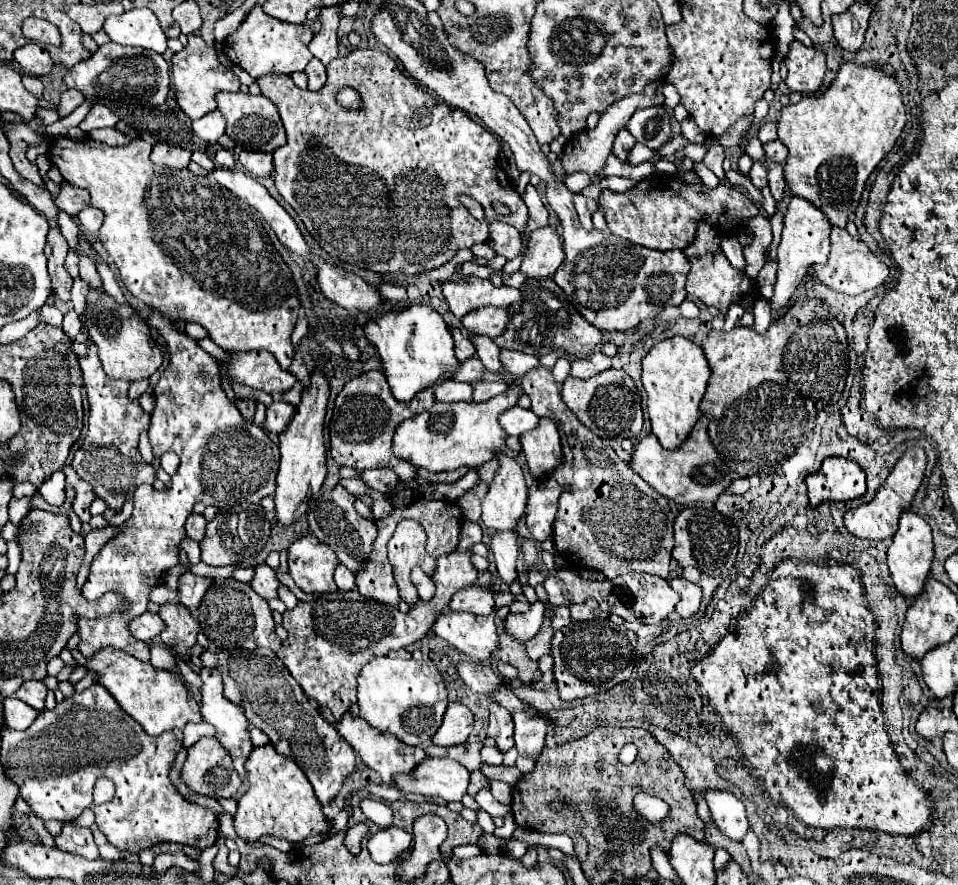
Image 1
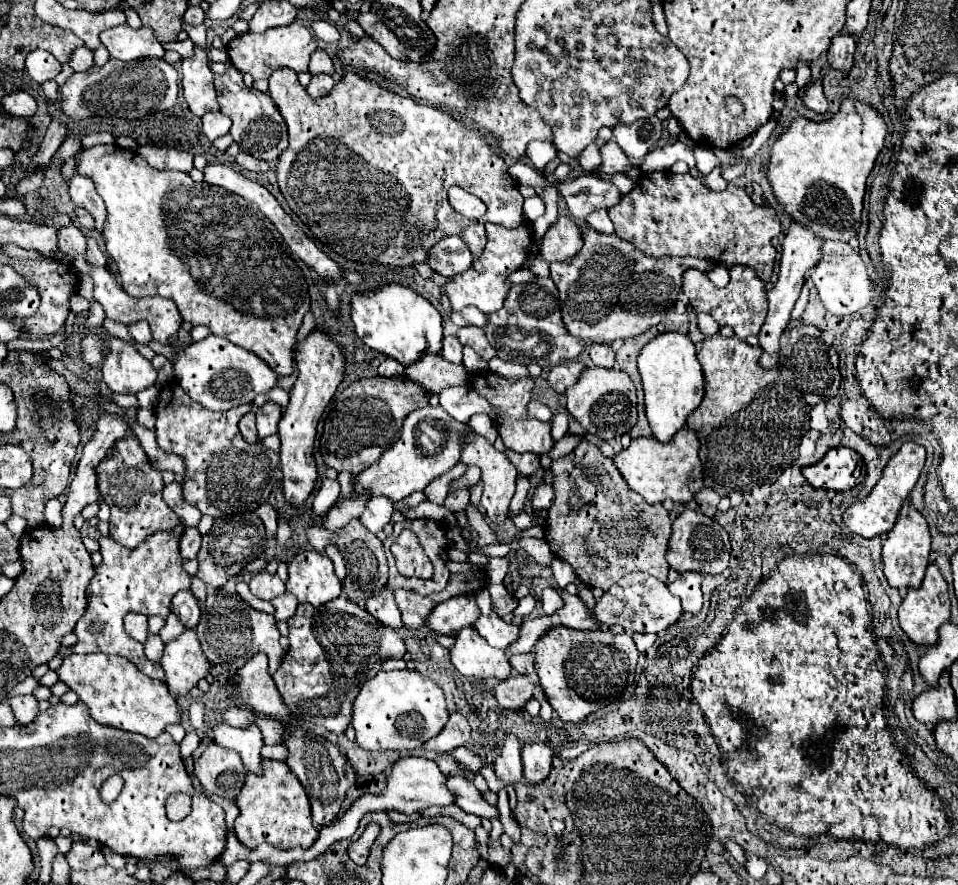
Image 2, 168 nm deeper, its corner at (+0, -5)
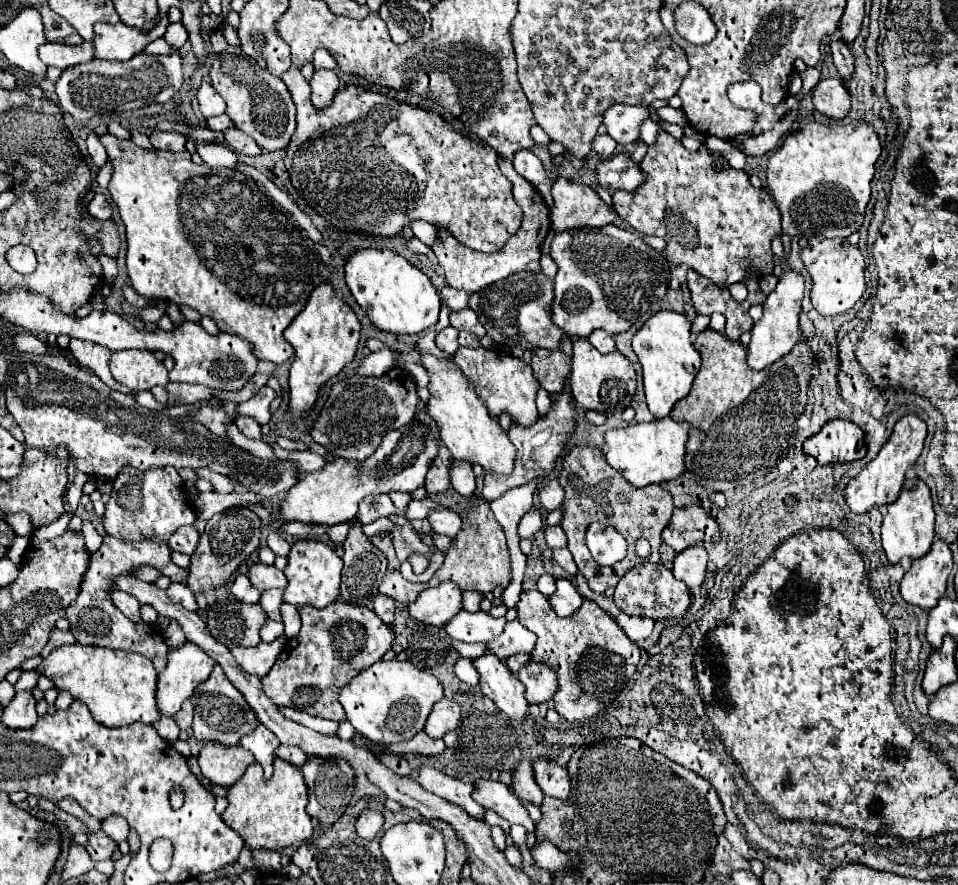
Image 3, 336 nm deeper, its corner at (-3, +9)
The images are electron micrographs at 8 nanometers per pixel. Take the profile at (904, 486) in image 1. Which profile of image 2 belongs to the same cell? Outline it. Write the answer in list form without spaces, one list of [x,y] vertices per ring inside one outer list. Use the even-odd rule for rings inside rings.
[[[913,441],[903,443],[903,447],[893,455],[893,459],[889,459],[889,463],[883,469],[883,475],[877,481],[877,485],[873,487],[873,491],[863,501],[857,501],[855,505],[845,509],[843,523],[853,533],[857,533],[861,537],[867,537],[867,539],[875,537],[875,535],[881,535],[881,533],[887,533],[895,525],[899,509],[901,509],[903,501],[907,499],[907,495],[911,493],[911,489],[915,487],[923,465],[925,465],[925,447],[921,447]]]

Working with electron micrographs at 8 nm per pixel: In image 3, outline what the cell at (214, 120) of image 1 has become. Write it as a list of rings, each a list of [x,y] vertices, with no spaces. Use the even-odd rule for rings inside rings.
[[[202,81],[196,97],[198,97],[198,103],[200,103],[200,111],[206,119],[222,115],[226,111],[226,101],[214,91],[214,87],[208,81]]]

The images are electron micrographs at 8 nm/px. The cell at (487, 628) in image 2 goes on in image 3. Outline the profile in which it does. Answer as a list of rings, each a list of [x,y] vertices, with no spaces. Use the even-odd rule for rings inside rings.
[[[460,611],[444,629],[452,639],[478,643],[478,641],[492,641],[496,639],[506,625],[506,617],[492,617],[488,611]]]

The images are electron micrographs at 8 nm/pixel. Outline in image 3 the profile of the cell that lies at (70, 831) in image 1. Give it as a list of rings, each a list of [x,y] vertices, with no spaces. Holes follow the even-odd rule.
[[[104,831],[98,833],[90,833],[88,835],[88,843],[86,843],[86,851],[94,861],[100,859],[110,859],[112,853],[118,849],[118,843],[114,839],[110,839]]]

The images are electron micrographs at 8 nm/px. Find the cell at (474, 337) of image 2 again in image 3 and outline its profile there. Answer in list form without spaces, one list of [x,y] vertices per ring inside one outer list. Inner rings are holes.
[[[464,309],[464,311],[450,311],[450,325],[458,331],[470,331],[476,337],[484,337],[486,329],[480,325],[476,313],[472,309]]]

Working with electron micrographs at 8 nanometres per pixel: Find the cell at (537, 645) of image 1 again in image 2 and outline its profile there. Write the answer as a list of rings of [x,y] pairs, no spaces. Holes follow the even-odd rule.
[[[527,653],[527,655],[513,655],[513,657],[509,659],[511,669],[513,669],[515,673],[521,673],[521,675],[533,675],[533,673],[535,673],[533,661],[535,661],[535,655],[533,655],[533,653]]]

